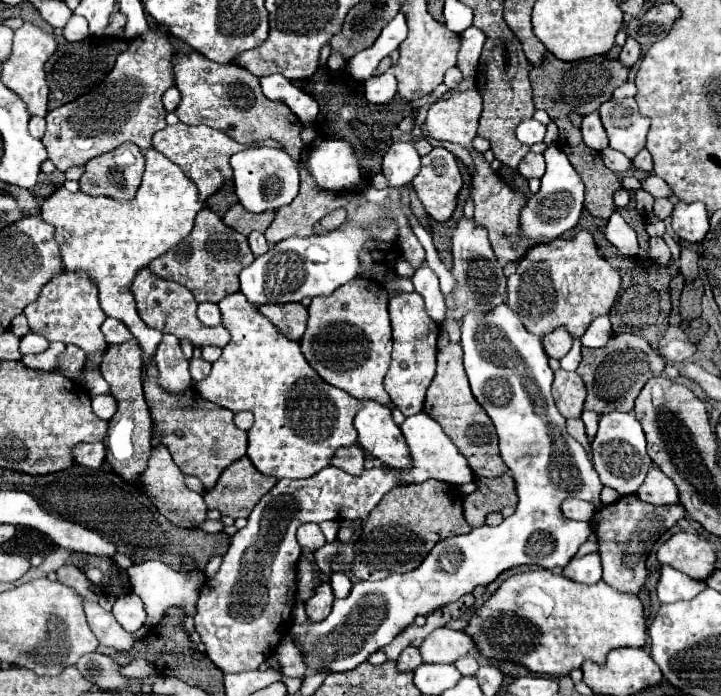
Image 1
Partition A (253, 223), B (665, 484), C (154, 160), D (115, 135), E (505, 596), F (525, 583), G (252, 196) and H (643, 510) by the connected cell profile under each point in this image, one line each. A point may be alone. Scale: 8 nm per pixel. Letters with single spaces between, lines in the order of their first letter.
A
B
C
D
E F
G
H

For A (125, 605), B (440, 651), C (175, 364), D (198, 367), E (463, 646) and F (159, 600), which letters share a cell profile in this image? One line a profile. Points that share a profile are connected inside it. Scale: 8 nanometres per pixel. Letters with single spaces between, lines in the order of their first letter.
A
B E
C
D
F

